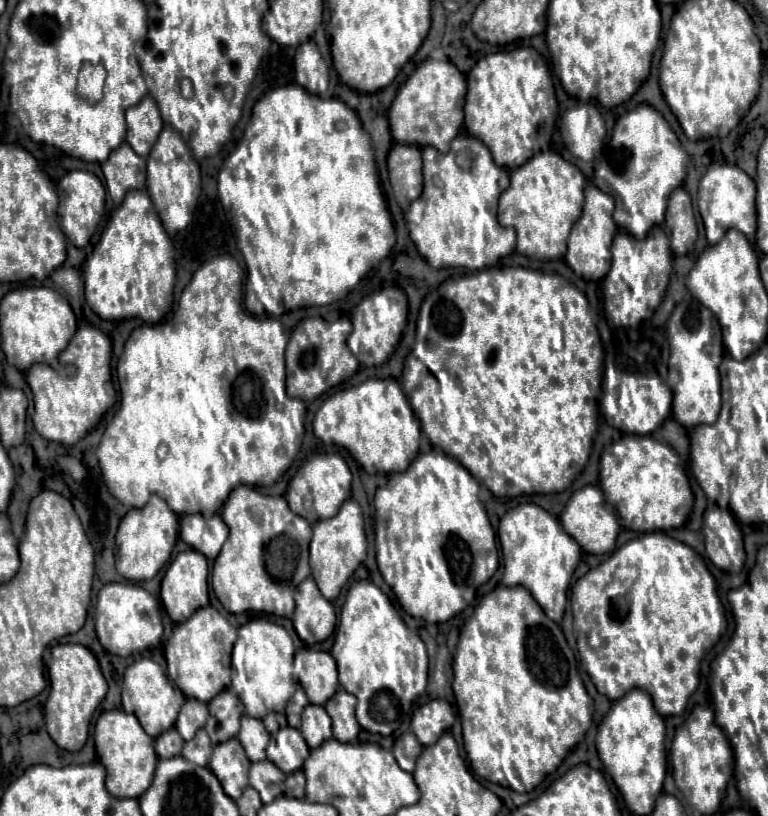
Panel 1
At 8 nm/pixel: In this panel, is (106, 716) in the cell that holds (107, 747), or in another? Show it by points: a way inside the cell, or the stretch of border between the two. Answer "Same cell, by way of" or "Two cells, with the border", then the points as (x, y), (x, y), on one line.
Same cell, by way of (105, 732)

